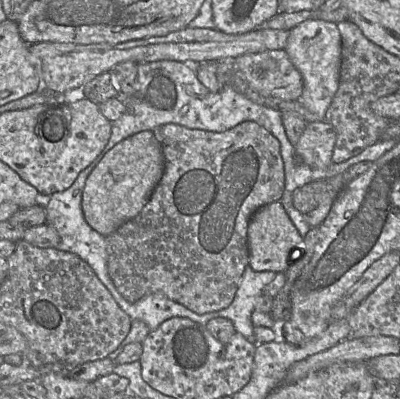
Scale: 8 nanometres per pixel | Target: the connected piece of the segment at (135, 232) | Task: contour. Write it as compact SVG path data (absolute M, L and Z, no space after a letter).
M254 121L241 122L224 132L189 129L174 123L157 126L152 129L152 132L163 151L165 161L163 175L141 212L133 219L122 224L115 232L106 236L109 277L117 291L130 303L137 302L149 294L160 293L197 314L225 309L234 300L244 270L249 265L247 232L252 216L261 207L280 201L284 192L285 171L280 153L280 143L268 130Z

